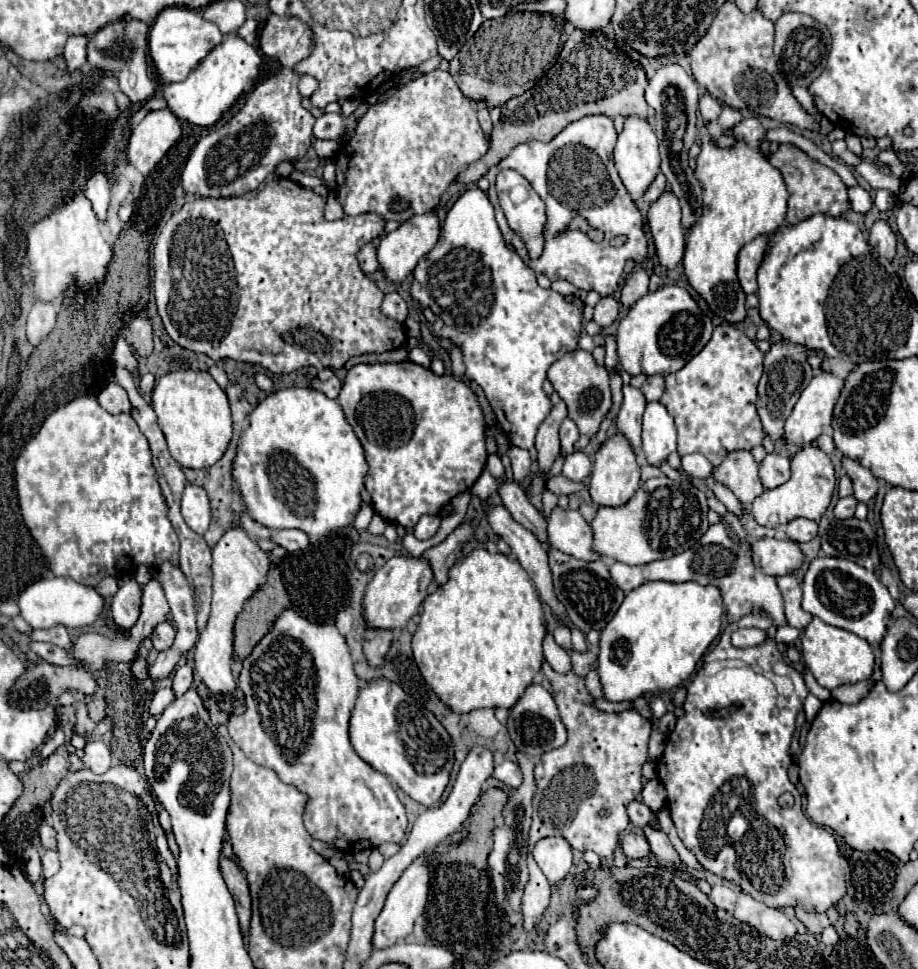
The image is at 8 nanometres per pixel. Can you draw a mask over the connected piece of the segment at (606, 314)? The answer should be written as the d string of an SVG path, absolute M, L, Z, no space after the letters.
M612 296L600 298L600 302L594 306L594 322L602 328L608 328L618 318L618 300Z

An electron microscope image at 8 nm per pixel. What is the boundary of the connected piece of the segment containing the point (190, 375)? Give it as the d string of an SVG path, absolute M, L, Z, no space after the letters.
M178 368L164 374L154 392L152 408L158 414L160 430L166 436L172 458L184 468L210 468L228 448L232 438L232 420L226 394L204 370Z

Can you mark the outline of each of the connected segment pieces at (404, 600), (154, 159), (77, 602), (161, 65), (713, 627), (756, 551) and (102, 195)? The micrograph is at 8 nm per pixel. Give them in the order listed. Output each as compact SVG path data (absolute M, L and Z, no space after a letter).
M394 556L390 558L382 568L376 570L372 582L366 588L364 594L364 606L362 606L362 620L370 628L392 628L400 630L406 626L406 622L418 612L420 604L430 592L430 586L434 582L432 566L426 558L414 558L414 556Z
M164 108L148 112L146 118L132 130L128 160L140 170L142 176L148 176L170 146L180 138L180 132L180 120L172 110Z
M50 578L50 580L36 580L18 596L20 616L32 628L50 628L54 624L64 624L68 628L90 626L98 614L102 612L104 600L102 596L84 584L74 582L72 578Z
M178 6L160 12L150 30L152 30L152 36L148 34L150 58L154 62L158 80L164 86L172 82L182 82L188 76L188 72L224 38L224 34L216 28L216 24L208 24L208 20L204 20L198 10L178 8Z
M652 580L630 590L624 596L624 602L620 604L614 618L602 630L600 638L598 674L606 698L610 702L624 702L634 700L640 694L672 690L682 682L686 682L696 672L696 664L704 656L706 648L718 636L722 626L722 614L724 614L722 594L716 586L702 586L698 582Z
M766 536L750 542L750 548L756 568L768 576L790 574L802 564L802 550L792 540L776 540Z
M102 170L90 174L86 178L84 194L92 200L94 212L100 218L100 222L104 222L106 208L108 208L108 202L110 202L110 180L108 180L108 174L102 172Z

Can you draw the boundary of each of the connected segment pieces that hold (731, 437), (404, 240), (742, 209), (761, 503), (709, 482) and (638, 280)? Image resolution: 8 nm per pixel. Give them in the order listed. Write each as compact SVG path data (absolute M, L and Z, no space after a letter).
M720 324L714 328L710 342L678 372L666 376L666 390L660 402L672 412L676 428L678 428L678 454L704 454L714 466L720 464L724 452L732 452L736 448L754 448L762 444L762 424L756 414L756 386L762 374L762 352L756 344L732 324Z
M426 212L426 214L414 214L410 220L400 224L394 232L382 236L382 242L378 246L378 262L386 276L392 282L402 282L418 264L418 260L428 254L434 244L438 242L440 236L440 218L436 212Z
M744 118L738 124L730 128L736 142L730 148L720 148L712 142L712 136L706 128L700 132L702 150L698 154L696 164L696 178L702 184L704 190L704 212L700 220L692 226L692 232L688 232L686 240L686 254L684 254L684 270L692 284L692 288L708 302L710 310L716 312L726 322L742 322L746 316L746 294L740 288L738 276L736 276L736 252L756 236L772 234L780 224L784 224L786 218L786 202L788 202L788 190L784 184L784 178L778 168L770 164L770 160L760 152L760 144L766 136L766 128L760 124L758 118Z
M810 444L804 446L800 452L796 452L790 460L790 470L792 476L788 482L784 482L782 486L774 488L774 490L764 490L750 506L750 514L756 518L756 522L760 526L774 526L774 524L788 524L788 520L794 518L810 518L810 520L820 520L820 516L826 512L834 486L836 486L836 478L834 478L834 468L830 458L826 456L826 452L822 452L818 446Z
M706 478L706 486L708 486L708 488L714 492L714 496L728 508L728 512L732 512L732 514L742 514L742 512L744 512L742 502L740 502L724 484L716 482L714 478Z
M634 270L630 278L626 280L622 294L620 294L620 304L622 308L630 308L636 300L640 300L648 292L648 274L644 270Z

